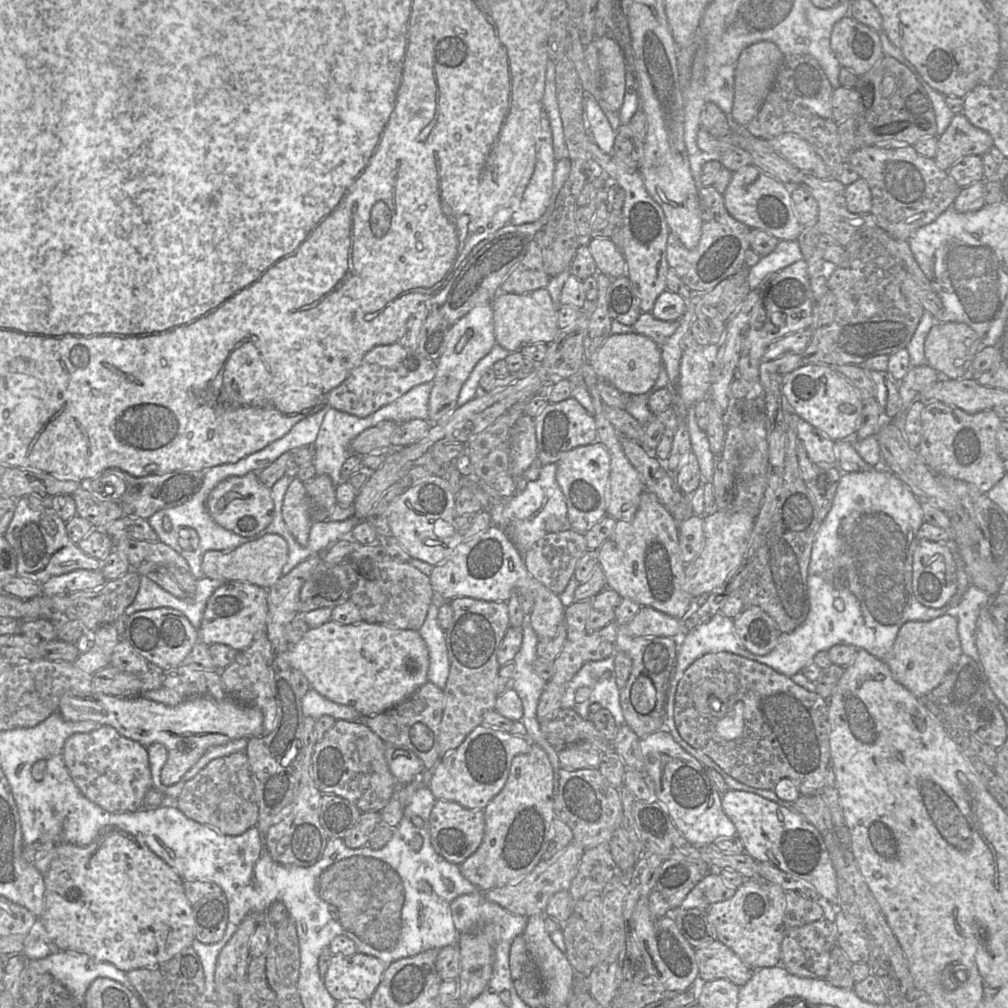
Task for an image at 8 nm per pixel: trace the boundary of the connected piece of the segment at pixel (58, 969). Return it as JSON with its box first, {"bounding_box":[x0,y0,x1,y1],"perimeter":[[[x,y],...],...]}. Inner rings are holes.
{"bounding_box":[24,950,134,1004],"perimeter":[[[56,950],[41,959],[31,960],[26,957],[24,959],[25,966],[34,968],[40,973],[49,973],[82,1004],[87,989],[97,978],[110,978],[134,993],[127,972],[85,954]]]}

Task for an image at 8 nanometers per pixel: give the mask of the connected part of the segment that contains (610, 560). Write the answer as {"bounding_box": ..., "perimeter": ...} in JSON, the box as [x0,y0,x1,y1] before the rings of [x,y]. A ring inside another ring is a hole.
{"bounding_box":[597,490,692,619],"perimeter":[[[645,490],[635,516],[629,521],[617,521],[608,539],[597,550],[598,566],[603,569],[607,587],[622,598],[629,598],[639,605],[681,619],[689,609],[692,597],[685,590],[685,563],[680,556],[679,524],[657,497]]]}

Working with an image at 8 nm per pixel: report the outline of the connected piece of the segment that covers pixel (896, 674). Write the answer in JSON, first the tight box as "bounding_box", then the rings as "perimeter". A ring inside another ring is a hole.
{"bounding_box":[882,615,963,697],"perimeter":[[[943,615],[931,621],[910,621],[903,624],[892,649],[882,660],[898,683],[917,697],[924,697],[939,685],[963,654],[957,619]]]}

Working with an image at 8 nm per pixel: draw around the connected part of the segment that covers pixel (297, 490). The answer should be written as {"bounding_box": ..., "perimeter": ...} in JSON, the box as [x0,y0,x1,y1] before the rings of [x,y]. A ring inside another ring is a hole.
{"bounding_box":[282,478,312,545],"perimeter":[[[293,478],[283,500],[282,517],[296,541],[306,545],[312,525],[304,483]]]}

